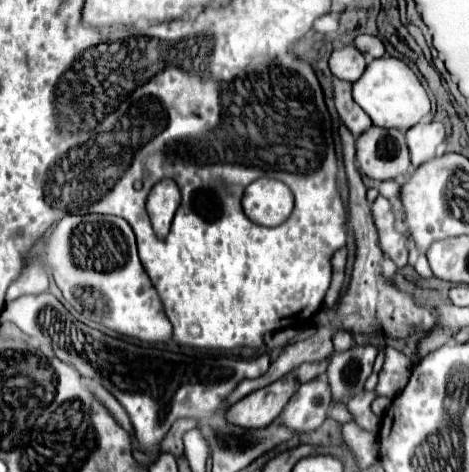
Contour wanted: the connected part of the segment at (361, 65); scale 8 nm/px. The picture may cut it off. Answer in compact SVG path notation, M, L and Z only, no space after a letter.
M345 45L341 49L335 49L329 59L331 73L341 81L357 81L365 71L365 57L355 49L355 45Z

